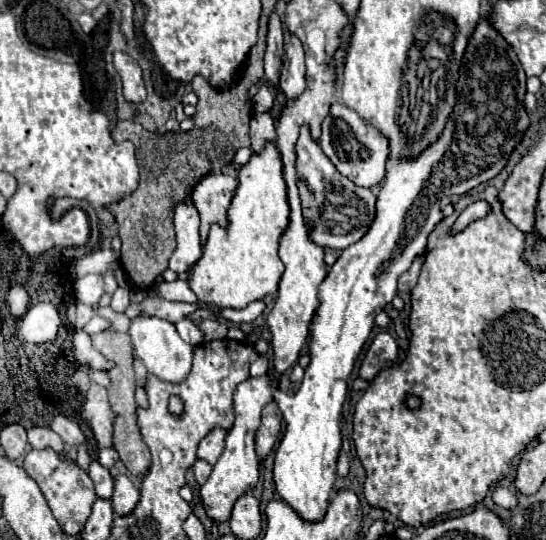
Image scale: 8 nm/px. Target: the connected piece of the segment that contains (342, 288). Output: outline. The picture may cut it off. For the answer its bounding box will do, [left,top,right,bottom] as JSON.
[274,16,530,522]

